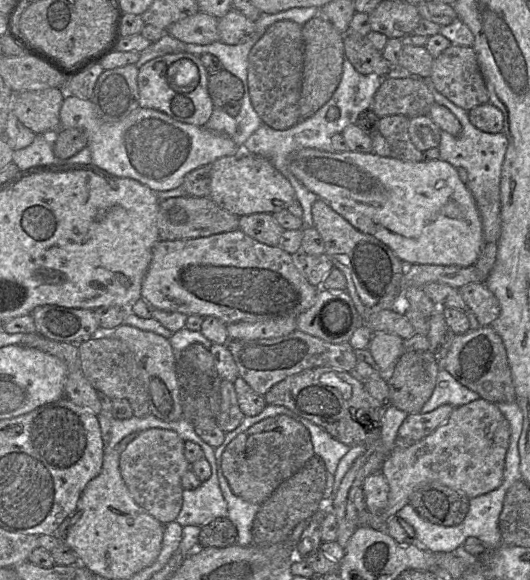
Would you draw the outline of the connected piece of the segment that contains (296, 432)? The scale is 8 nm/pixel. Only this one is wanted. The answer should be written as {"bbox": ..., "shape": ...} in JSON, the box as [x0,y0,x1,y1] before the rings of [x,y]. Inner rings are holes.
{"bbox":[221,415,314,506],"shape":[[[276,415],[252,425],[235,437],[222,454],[221,469],[236,496],[261,506],[314,455],[309,430],[286,415]]]}

